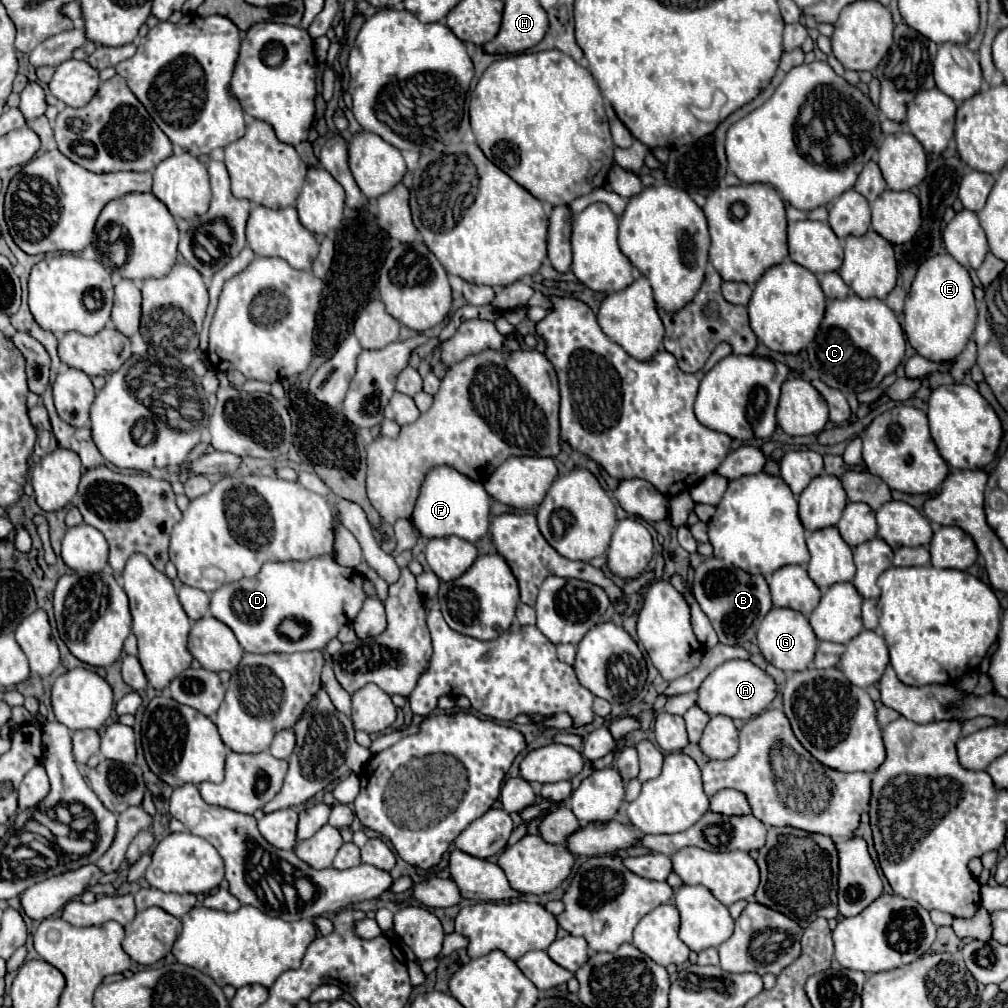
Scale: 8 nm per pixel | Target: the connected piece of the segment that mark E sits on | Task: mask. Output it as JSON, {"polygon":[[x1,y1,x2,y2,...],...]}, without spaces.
{"polygon":[[936,254,920,264,904,302,904,332,910,346,932,362,954,360,968,344,976,326,972,280,962,264,948,254]]}

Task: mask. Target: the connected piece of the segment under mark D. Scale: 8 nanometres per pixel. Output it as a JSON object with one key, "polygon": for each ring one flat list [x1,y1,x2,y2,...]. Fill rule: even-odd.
{"polygon":[[332,556,306,562,268,562,254,578,244,578,218,588,210,598,210,614,224,622,246,652,304,652,324,650,344,624,350,624,364,602,362,576,356,570,340,568],[294,618,306,628,300,640,290,640,278,628,282,620]]}

